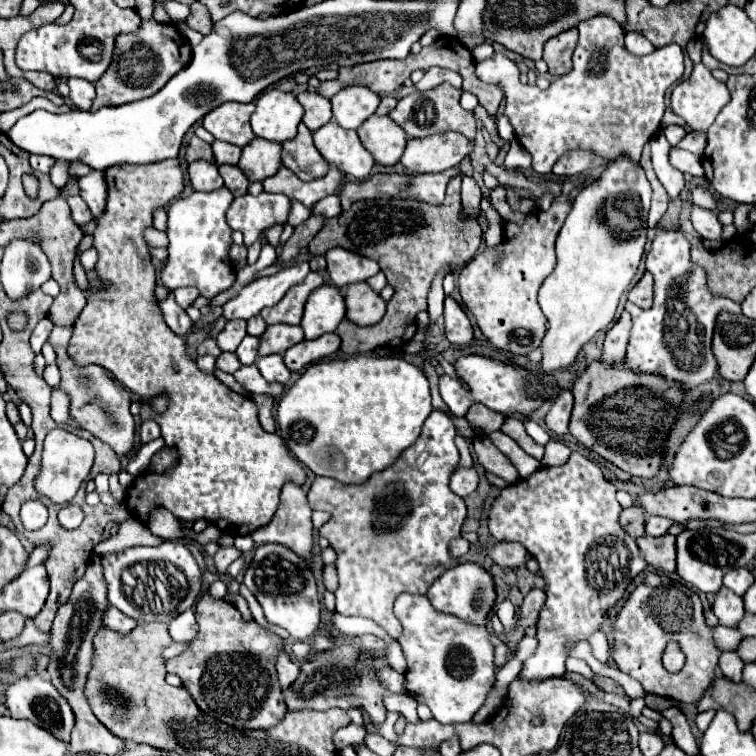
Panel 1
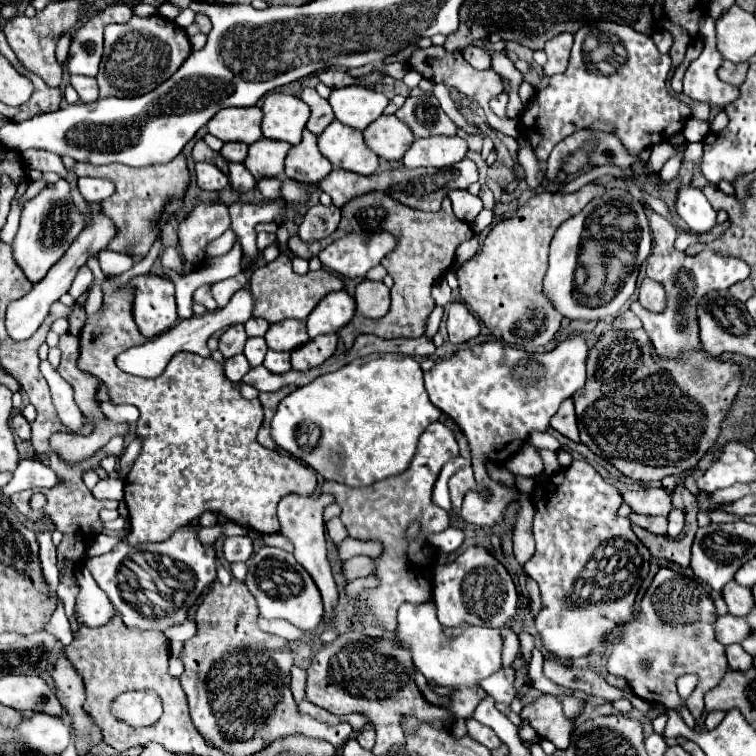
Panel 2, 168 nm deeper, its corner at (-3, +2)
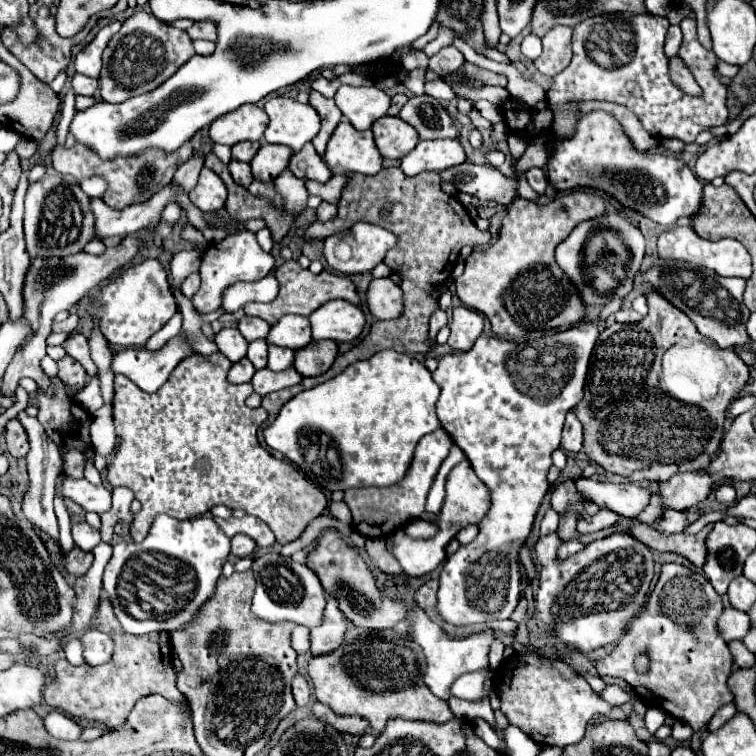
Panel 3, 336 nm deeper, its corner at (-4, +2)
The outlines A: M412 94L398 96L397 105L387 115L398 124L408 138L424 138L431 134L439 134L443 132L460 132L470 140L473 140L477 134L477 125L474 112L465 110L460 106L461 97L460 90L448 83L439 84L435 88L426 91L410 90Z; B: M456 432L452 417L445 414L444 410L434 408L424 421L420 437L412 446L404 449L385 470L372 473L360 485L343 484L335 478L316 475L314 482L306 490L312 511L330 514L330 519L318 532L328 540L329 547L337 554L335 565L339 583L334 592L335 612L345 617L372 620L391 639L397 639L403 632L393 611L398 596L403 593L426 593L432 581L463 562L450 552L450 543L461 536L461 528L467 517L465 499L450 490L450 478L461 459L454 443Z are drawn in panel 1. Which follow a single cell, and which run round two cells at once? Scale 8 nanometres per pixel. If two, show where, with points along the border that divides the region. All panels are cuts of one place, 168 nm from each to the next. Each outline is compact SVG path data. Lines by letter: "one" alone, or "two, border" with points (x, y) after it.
A: one
B: one

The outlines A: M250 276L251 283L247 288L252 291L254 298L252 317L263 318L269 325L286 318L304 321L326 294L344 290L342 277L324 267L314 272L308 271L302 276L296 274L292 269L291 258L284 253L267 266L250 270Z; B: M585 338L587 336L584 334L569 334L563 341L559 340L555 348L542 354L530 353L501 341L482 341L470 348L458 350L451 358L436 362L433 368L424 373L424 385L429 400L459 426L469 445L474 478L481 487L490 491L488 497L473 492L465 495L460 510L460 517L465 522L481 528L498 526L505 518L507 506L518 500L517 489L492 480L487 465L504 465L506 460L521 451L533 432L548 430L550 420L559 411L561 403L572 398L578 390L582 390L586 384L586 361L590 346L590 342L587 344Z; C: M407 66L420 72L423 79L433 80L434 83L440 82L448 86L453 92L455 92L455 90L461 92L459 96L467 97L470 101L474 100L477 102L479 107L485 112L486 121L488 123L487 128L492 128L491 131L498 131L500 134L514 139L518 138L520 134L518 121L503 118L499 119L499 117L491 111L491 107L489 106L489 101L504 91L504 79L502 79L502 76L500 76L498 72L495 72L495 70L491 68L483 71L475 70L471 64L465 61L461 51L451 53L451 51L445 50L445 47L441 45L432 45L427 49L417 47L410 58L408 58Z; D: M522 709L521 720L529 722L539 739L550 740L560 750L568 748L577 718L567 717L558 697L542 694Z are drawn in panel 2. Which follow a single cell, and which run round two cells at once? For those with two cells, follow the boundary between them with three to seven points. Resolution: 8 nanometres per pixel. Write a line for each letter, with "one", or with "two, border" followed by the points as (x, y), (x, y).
A: one
B: one
C: one
D: one

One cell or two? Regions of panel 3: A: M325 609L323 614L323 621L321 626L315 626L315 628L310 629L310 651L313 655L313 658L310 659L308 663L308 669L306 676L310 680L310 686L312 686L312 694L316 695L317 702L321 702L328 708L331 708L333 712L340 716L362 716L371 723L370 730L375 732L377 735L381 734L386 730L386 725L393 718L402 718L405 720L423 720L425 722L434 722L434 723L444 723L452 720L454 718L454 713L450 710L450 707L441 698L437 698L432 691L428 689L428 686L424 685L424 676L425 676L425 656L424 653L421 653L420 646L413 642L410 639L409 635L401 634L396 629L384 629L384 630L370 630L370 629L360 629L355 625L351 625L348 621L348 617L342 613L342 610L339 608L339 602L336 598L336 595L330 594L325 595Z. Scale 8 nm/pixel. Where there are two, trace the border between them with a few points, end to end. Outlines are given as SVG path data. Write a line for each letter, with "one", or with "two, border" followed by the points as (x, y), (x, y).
A: two, border (351, 625), (346, 630), (341, 643), (333, 650), (313, 656)

